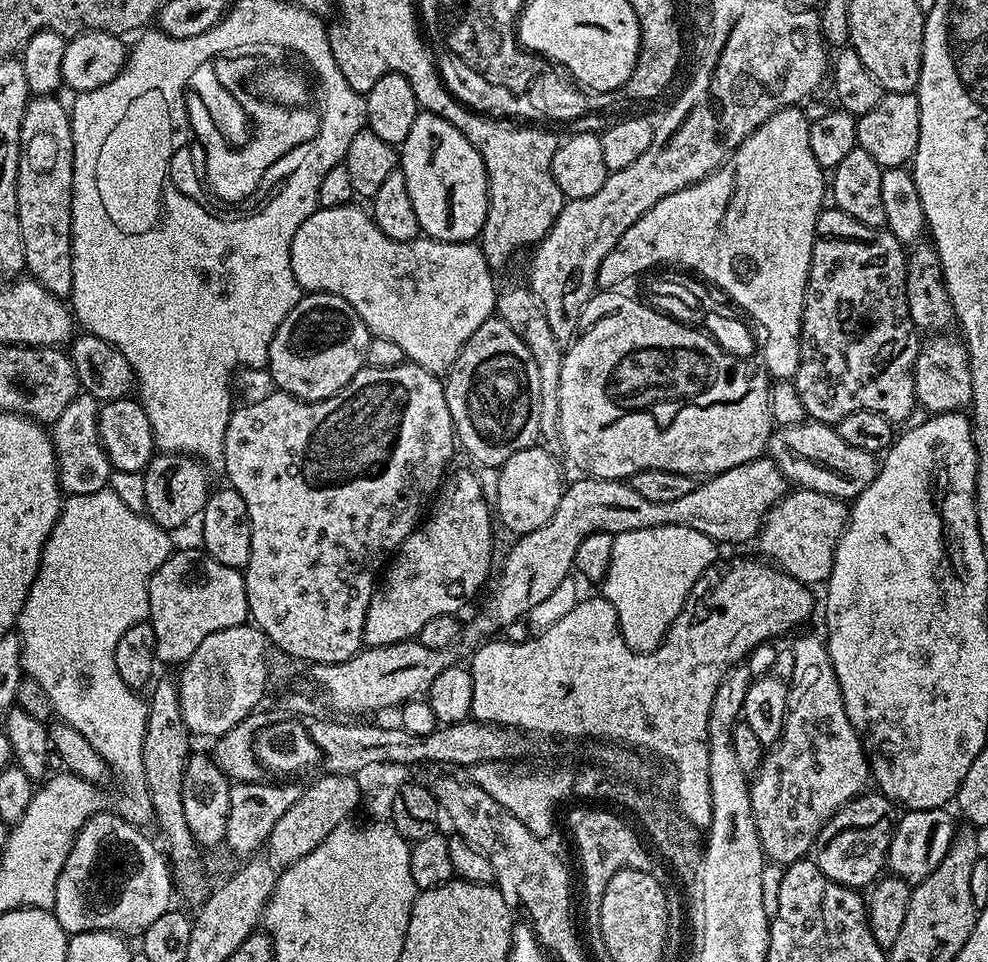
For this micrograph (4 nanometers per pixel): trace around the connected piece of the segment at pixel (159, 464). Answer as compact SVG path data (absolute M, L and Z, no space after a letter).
M160 452L144 467L144 485L146 486L146 506L144 512L159 528L175 530L183 524L197 519L204 511L210 495L208 472L195 456L184 456L180 452Z

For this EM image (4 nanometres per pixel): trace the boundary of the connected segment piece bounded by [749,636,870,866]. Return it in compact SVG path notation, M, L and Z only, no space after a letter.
M800 636L792 644L792 680L787 681L788 685L788 713L784 729L780 739L771 745L764 753L764 761L760 764L760 769L751 777L749 794L750 806L754 812L754 826L758 828L758 838L760 845L764 847L764 855L771 863L787 866L796 860L803 860L813 851L816 843L816 835L822 830L822 826L831 816L844 804L849 804L855 796L861 795L870 784L870 765L868 763L868 753L864 751L864 742L860 739L860 733L846 718L846 706L842 702L842 690L838 686L838 678L834 674L834 666L830 662L828 645L823 639L816 636Z

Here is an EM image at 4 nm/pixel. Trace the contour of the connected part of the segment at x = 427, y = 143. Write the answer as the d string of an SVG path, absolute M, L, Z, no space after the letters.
M425 111L414 118L410 134L406 134L404 143L398 148L398 168L406 178L406 190L410 190L410 202L414 202L414 214L418 214L420 231L425 237L467 244L475 241L484 231L488 213L488 171L466 134L446 122L446 118Z

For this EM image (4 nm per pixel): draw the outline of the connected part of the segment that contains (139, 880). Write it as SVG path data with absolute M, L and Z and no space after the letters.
M101 810L95 812L93 816L89 816L84 821L84 825L80 827L80 831L76 833L76 841L70 850L70 854L66 858L66 862L62 866L62 874L58 874L58 886L54 890L54 906L50 909L56 916L58 925L67 934L74 932L93 932L94 930L102 930L103 932L119 932L121 934L129 934L128 932L136 932L142 934L148 929L148 924L154 922L154 918L162 918L162 914L166 914L172 907L174 901L174 885L172 882L172 869L166 859L165 853L160 852L143 836L141 829L137 825L132 824L123 816L115 811L107 812Z

